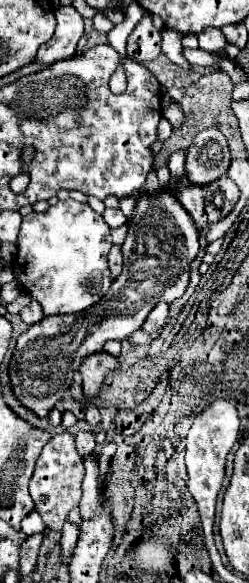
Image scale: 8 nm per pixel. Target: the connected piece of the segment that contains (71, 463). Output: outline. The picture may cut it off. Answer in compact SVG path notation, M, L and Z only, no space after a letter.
M64 432L56 434L44 448L42 454L36 460L36 470L30 480L30 496L36 504L36 512L42 516L46 528L50 530L62 530L62 524L66 522L68 512L78 506L82 498L82 478L84 478L84 460L76 452L74 436Z

